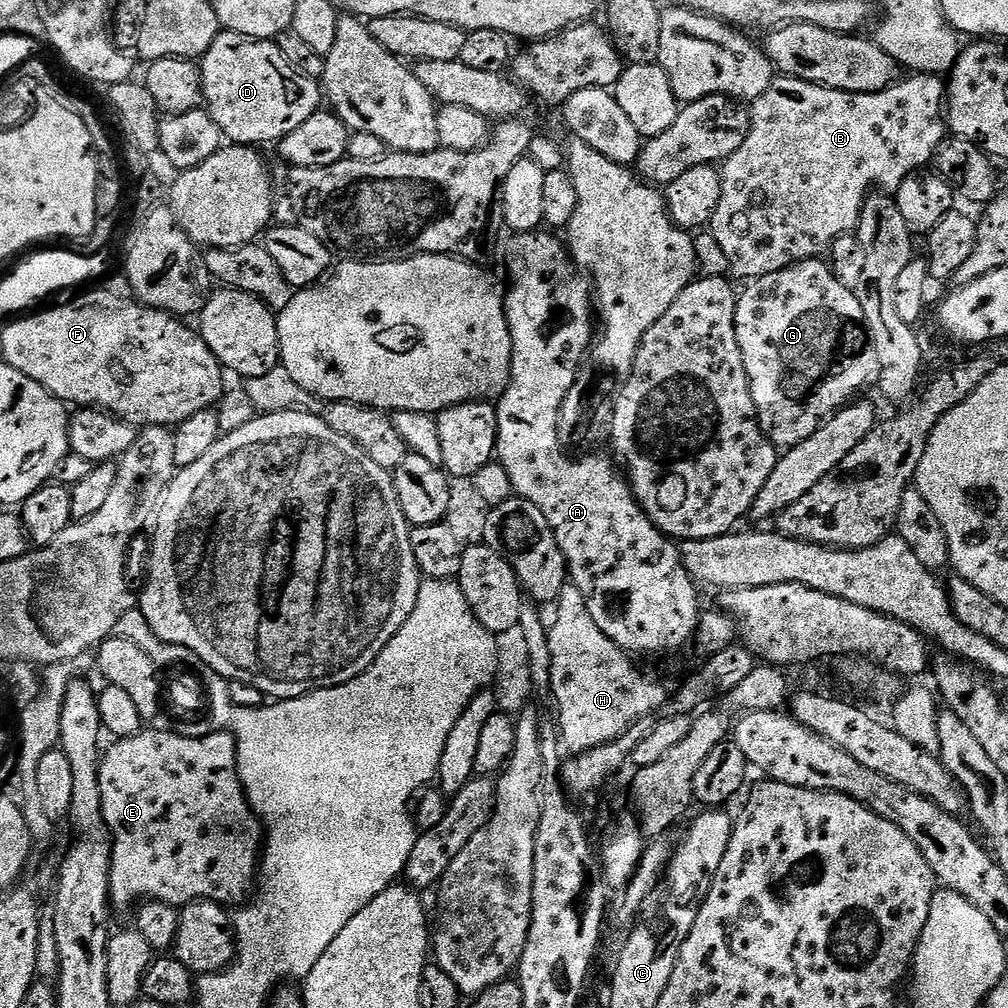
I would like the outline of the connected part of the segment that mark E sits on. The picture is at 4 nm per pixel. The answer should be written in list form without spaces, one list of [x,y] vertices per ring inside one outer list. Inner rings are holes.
[[[142,730],[138,734],[133,736],[127,736],[121,740],[112,742],[109,748],[103,749],[100,757],[100,769],[98,770],[98,786],[100,787],[100,793],[102,794],[102,814],[104,815],[104,821],[106,826],[112,832],[112,865],[110,866],[109,882],[108,882],[108,894],[113,905],[116,904],[120,908],[124,908],[127,904],[135,905],[137,902],[143,902],[145,900],[160,900],[164,904],[170,904],[173,906],[183,906],[186,904],[192,904],[195,900],[212,900],[215,904],[222,904],[225,906],[240,906],[249,899],[250,893],[253,891],[254,885],[258,879],[258,865],[262,859],[262,825],[256,813],[252,811],[251,806],[248,804],[248,799],[244,793],[244,787],[240,784],[240,776],[236,772],[236,737],[232,735],[231,731],[224,730],[224,732],[212,732],[209,736],[203,736],[203,734],[197,734],[195,736],[179,736],[174,734],[171,730],[164,730],[164,732],[148,732],[148,730]]]

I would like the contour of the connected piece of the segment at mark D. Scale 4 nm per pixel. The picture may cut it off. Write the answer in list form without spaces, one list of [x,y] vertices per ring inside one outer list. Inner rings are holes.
[[[221,30],[199,66],[206,111],[233,145],[275,145],[321,111],[321,85],[299,76],[272,40],[250,40],[237,32]]]

